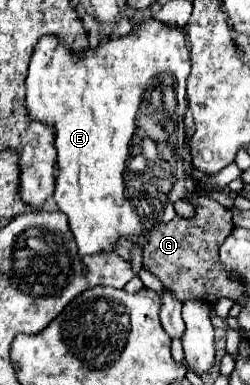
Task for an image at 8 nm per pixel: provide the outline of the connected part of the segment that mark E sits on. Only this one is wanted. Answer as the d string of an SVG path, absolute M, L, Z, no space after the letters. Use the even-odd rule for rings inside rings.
M145 18L129 36L121 38L109 38L105 44L99 44L97 48L85 48L83 52L71 50L67 44L59 42L55 36L43 36L35 48L29 62L29 74L27 74L27 110L33 120L47 122L55 126L55 148L57 148L57 164L61 166L61 174L57 178L55 186L55 202L61 212L67 214L71 232L75 236L75 242L79 246L79 254L97 254L97 252L111 252L119 238L145 234L155 222L169 222L175 218L174 204L183 198L187 190L194 190L195 180L198 186L199 180L185 174L183 159L176 160L175 171L177 178L169 200L163 206L161 216L153 216L153 222L141 218L137 210L131 206L127 196L123 194L123 174L127 168L127 152L129 144L135 132L135 120L139 112L139 102L143 102L143 96L147 90L153 90L155 86L173 86L175 98L179 102L179 112L169 112L176 126L177 152L182 153L184 148L184 117L187 110L186 105L186 83L187 76L191 70L189 60L189 48L185 44L185 28L167 26L165 22L157 22L155 18Z

